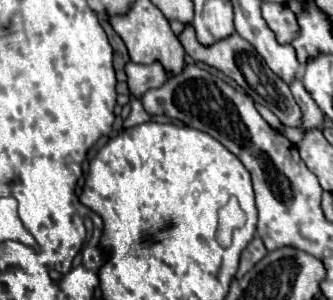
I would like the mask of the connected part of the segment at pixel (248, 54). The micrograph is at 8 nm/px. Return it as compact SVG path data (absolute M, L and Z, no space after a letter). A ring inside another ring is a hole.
M189 24L189 26L185 28L185 32L179 36L179 40L181 40L185 52L187 52L191 58L195 58L197 62L205 62L207 66L211 66L211 68L223 72L225 76L229 76L229 78L231 78L233 82L237 82L257 104L269 108L269 110L281 120L283 126L291 126L291 128L299 128L299 126L301 126L303 114L301 114L299 104L293 100L293 94L291 94L289 86L287 86L275 72L271 72L271 70L267 68L267 64L261 60L261 56L257 56L257 50L255 50L245 38L241 38L241 36L237 36L237 34L231 34L229 38L225 38L225 40L221 40L221 42L217 42L217 44L205 48L205 46L201 46L201 44L197 42L195 30L193 30L193 26Z

